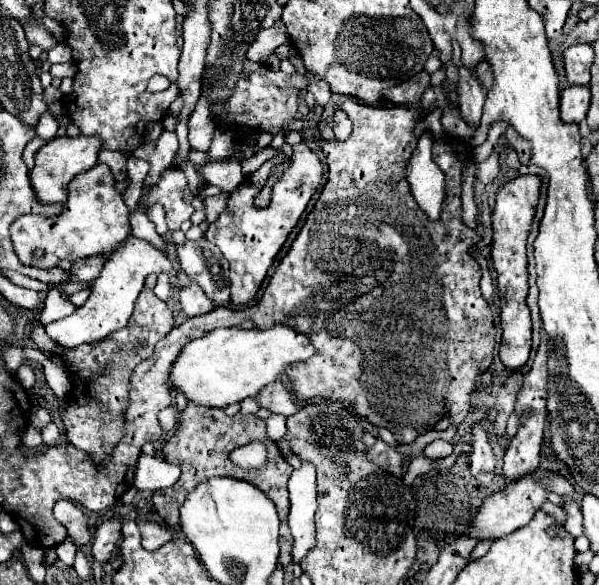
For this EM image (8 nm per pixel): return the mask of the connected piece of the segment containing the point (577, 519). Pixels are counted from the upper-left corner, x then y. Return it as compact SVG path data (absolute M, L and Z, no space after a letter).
M563 497L561 503L559 503L559 507L567 513L567 521L565 521L563 527L565 527L573 537L583 535L583 527L581 527L581 509L579 509L579 505L577 505L573 499Z

